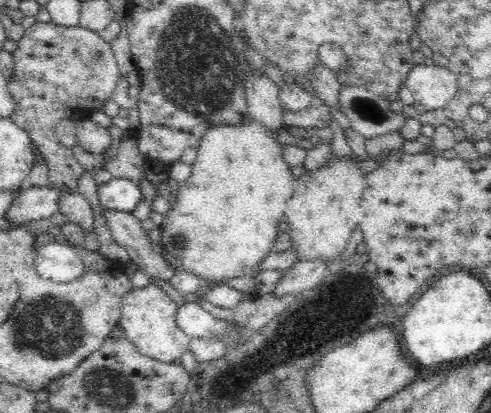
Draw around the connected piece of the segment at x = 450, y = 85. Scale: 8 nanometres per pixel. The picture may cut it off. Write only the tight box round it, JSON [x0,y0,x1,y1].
[405,64,458,110]

